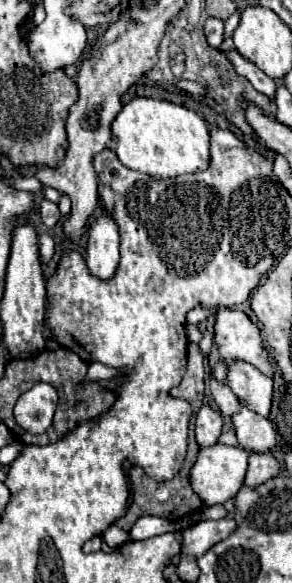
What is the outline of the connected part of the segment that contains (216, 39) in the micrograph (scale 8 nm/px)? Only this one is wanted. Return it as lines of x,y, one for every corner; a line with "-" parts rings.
207,18
207,22
205,22
205,34
207,34
207,42
213,48
221,48
221,44
223,44
223,32
225,32
225,20

